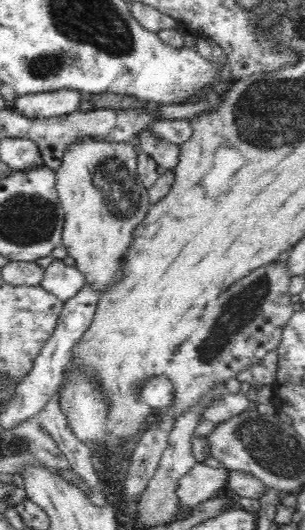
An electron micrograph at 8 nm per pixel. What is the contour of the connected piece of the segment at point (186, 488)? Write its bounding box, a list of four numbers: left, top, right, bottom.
[176,463,228,510]

